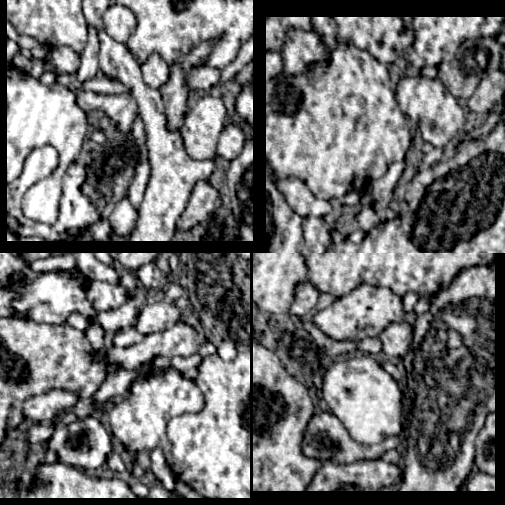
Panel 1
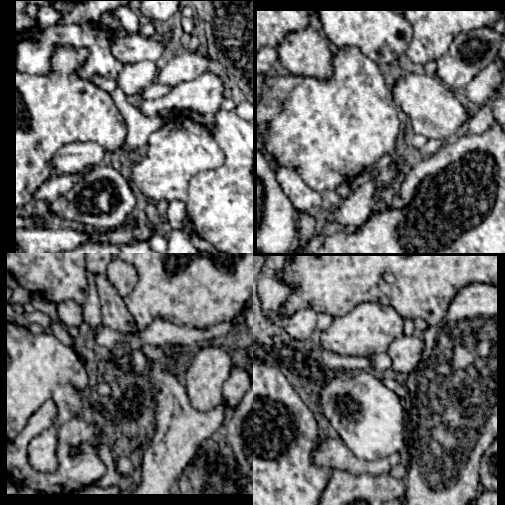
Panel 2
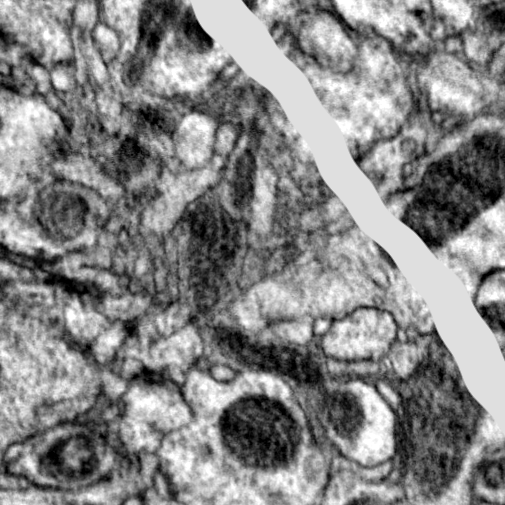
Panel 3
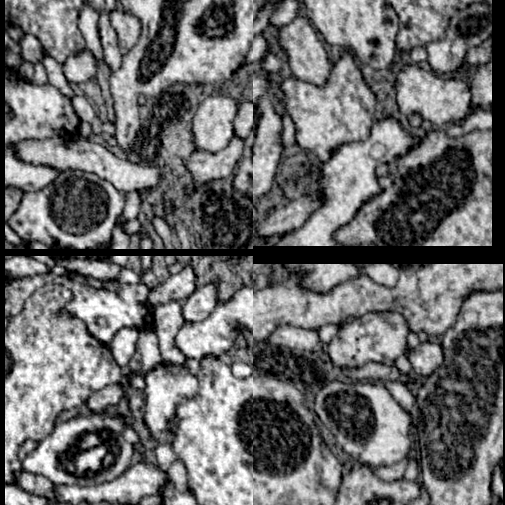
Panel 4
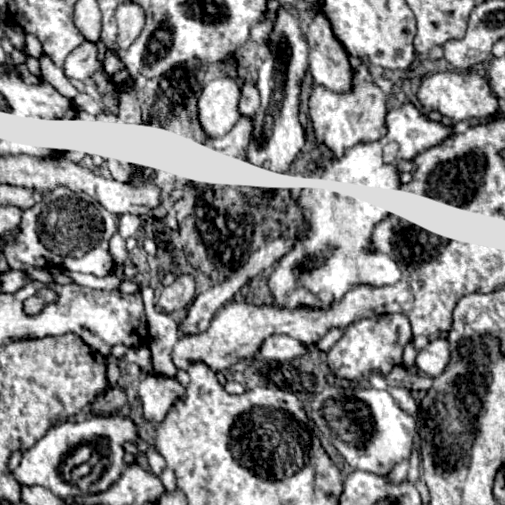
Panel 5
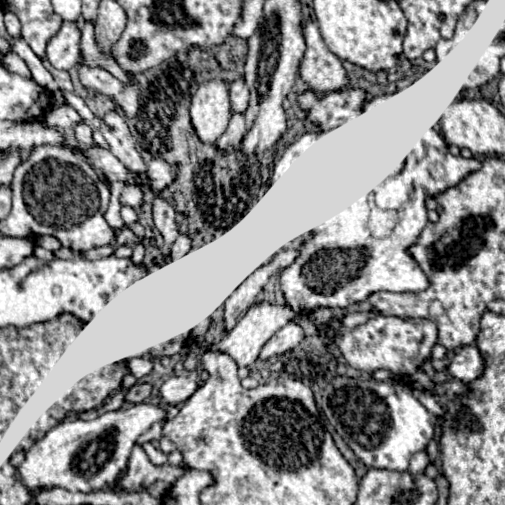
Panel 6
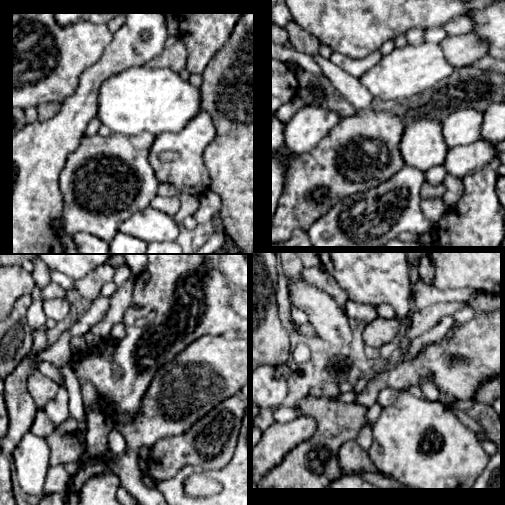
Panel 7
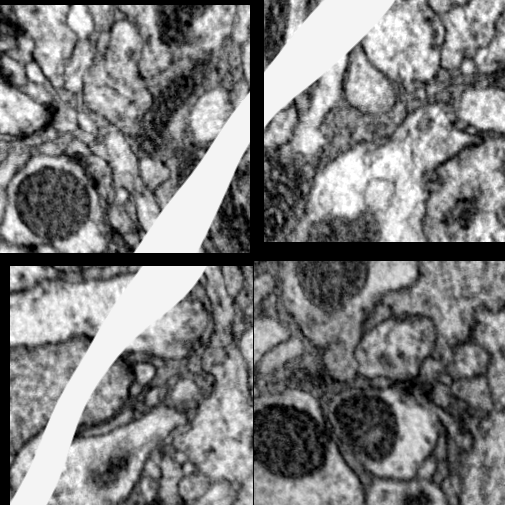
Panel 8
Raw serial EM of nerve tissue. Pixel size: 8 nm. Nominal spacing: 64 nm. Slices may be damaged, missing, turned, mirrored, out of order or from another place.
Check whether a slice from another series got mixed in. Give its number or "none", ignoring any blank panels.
7

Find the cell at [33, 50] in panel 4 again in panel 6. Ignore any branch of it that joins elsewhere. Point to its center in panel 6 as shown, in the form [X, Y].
[13, 24]

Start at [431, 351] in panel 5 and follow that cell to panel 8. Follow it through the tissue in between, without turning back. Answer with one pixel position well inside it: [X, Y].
[472, 360]

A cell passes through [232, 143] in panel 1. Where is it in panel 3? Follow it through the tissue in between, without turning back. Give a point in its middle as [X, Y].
[227, 136]

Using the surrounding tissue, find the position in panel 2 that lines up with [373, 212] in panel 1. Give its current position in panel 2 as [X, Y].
[364, 206]

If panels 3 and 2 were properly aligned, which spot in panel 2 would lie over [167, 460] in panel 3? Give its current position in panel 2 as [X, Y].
[194, 200]

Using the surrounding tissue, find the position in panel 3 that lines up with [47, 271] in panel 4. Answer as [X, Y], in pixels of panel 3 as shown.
[30, 276]

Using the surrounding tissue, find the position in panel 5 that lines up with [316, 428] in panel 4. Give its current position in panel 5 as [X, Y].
[315, 432]

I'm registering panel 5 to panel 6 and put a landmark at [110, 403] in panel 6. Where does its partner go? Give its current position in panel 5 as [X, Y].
[98, 406]

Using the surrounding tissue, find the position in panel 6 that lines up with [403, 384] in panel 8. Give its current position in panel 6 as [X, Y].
[399, 379]

